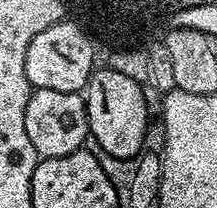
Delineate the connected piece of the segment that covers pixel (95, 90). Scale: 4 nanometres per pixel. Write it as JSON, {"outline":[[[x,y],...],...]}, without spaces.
{"outline":[[[115,67],[95,68],[90,74],[90,84],[84,90],[86,114],[90,124],[89,136],[97,148],[103,149],[114,159],[128,159],[143,152],[145,141],[148,141],[148,106],[146,89],[138,85],[135,79],[128,79]]]}

